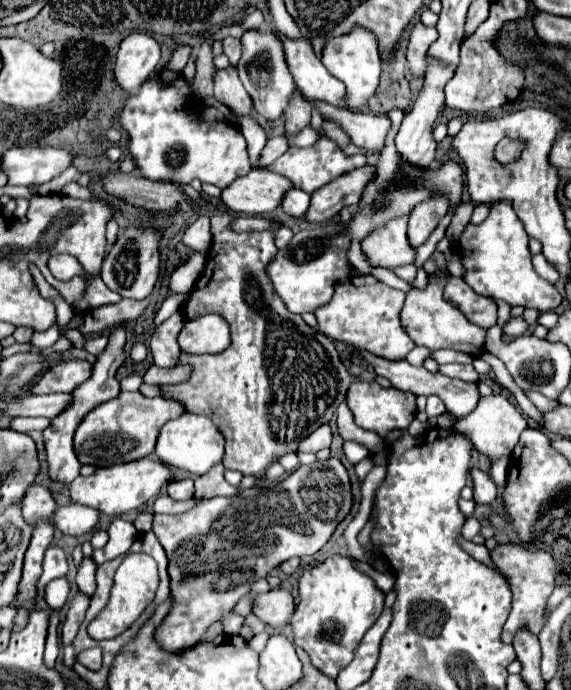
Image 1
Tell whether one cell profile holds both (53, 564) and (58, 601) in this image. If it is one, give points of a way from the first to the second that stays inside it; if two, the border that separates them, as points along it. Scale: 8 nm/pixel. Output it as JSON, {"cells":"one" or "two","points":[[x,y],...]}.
{"cells":"two","points":[[47,605],[47,602],[45,601],[46,586],[50,582],[52,582],[52,580],[57,580],[58,578],[66,577]]}

